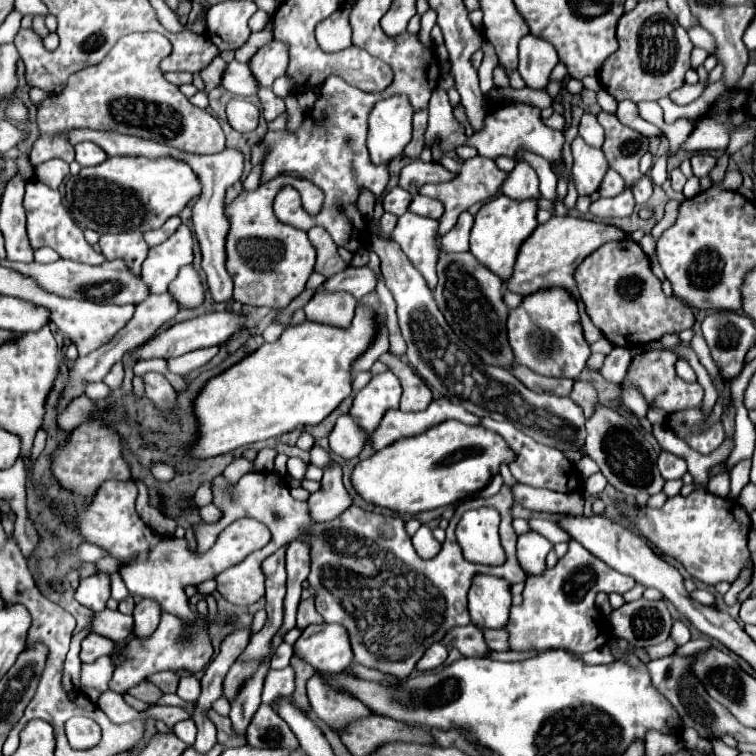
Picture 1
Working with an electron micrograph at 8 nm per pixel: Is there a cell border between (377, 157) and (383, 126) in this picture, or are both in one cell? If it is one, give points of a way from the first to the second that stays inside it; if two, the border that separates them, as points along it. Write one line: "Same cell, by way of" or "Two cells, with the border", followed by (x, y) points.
Same cell, by way of (376, 156)

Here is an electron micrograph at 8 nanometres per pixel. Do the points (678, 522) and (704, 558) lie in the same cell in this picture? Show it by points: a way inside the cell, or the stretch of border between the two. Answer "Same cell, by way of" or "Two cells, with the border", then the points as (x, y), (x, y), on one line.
Same cell, by way of (687, 542)

